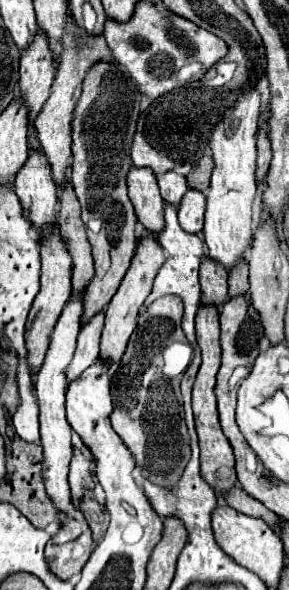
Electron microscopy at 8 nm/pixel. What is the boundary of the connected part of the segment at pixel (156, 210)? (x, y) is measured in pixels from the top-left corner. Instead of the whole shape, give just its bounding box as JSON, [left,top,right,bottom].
[127,166,165,232]

